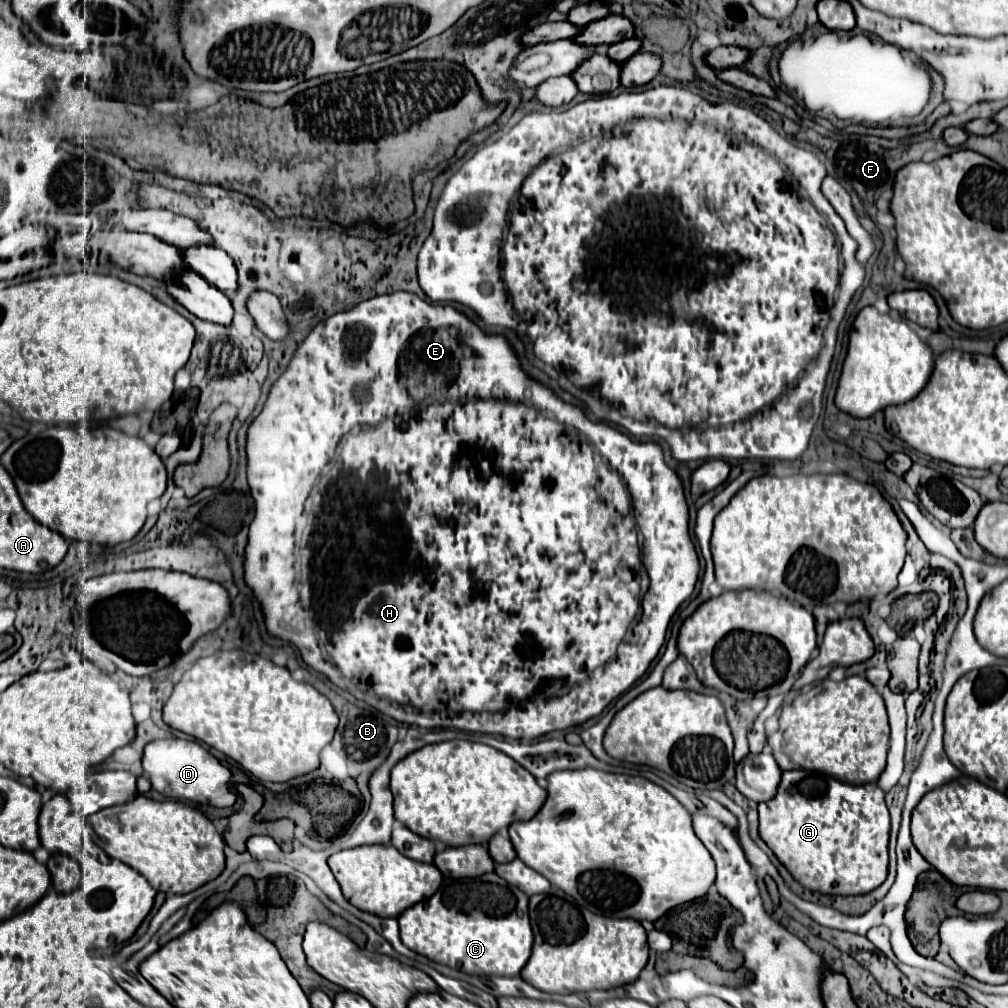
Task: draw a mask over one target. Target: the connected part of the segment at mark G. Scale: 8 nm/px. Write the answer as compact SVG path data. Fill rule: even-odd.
M785 771L773 799L759 803L759 835L807 889L827 895L863 895L877 889L887 877L889 811L885 793L875 783L849 785L835 777L813 771Z

